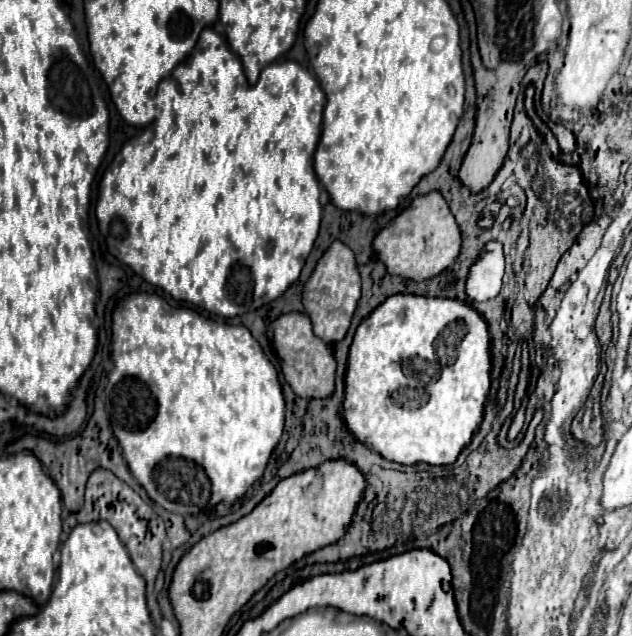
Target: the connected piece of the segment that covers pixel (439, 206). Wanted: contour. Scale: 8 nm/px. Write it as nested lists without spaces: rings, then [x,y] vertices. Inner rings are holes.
[[[432,191],[428,195],[416,197],[406,211],[390,221],[390,225],[376,235],[374,249],[390,275],[402,275],[412,281],[426,281],[456,263],[462,249],[462,233],[442,193]]]

